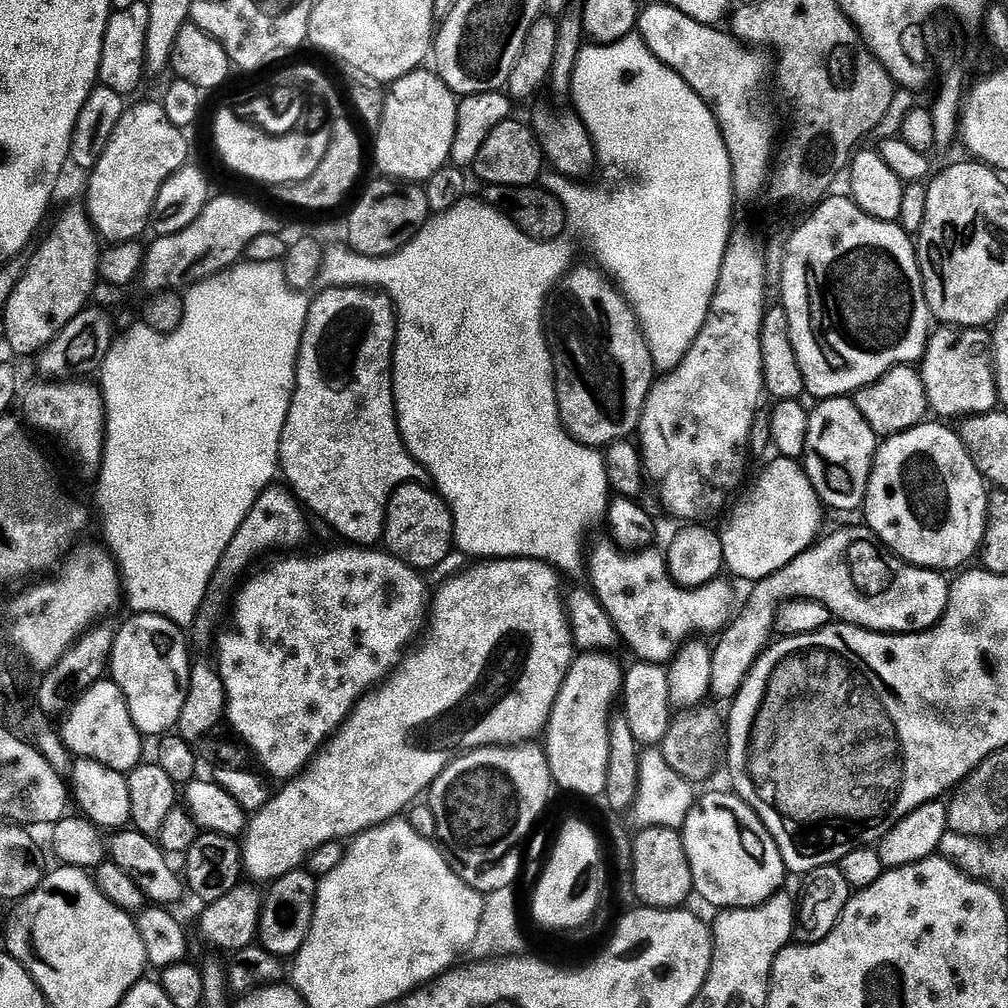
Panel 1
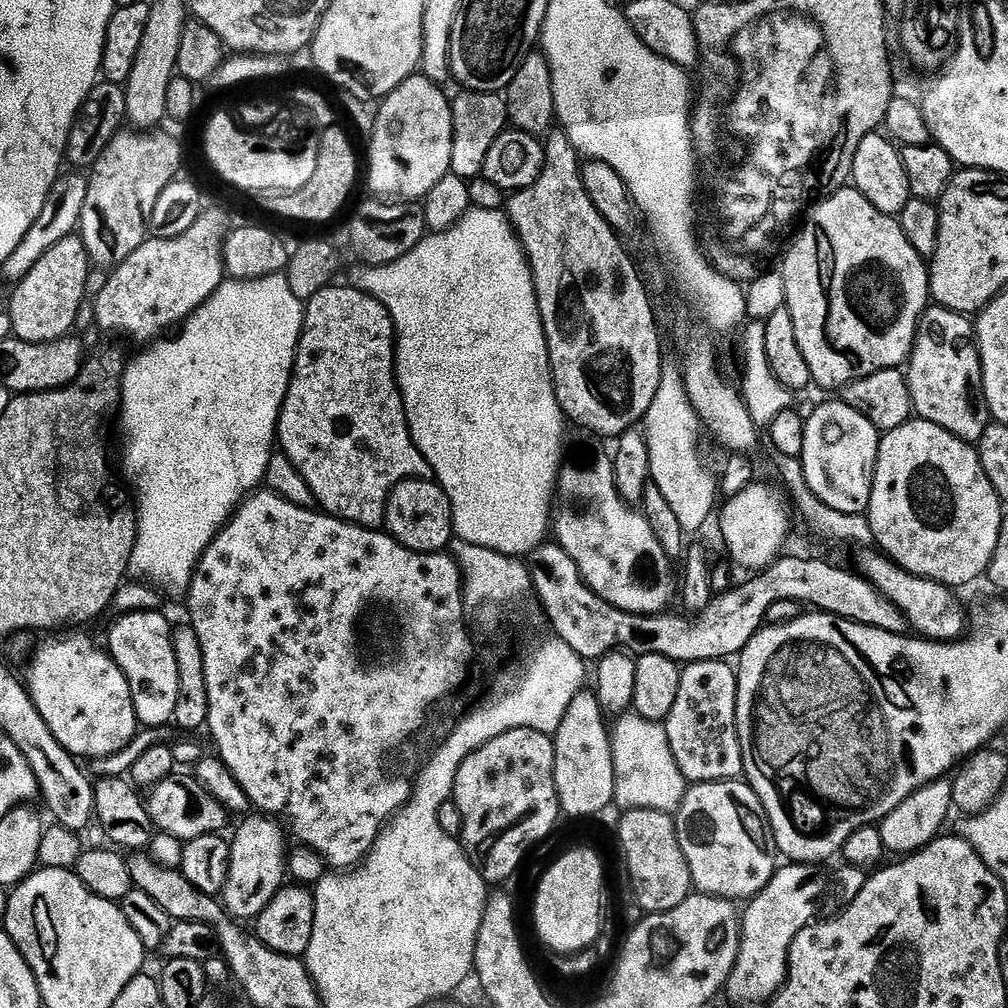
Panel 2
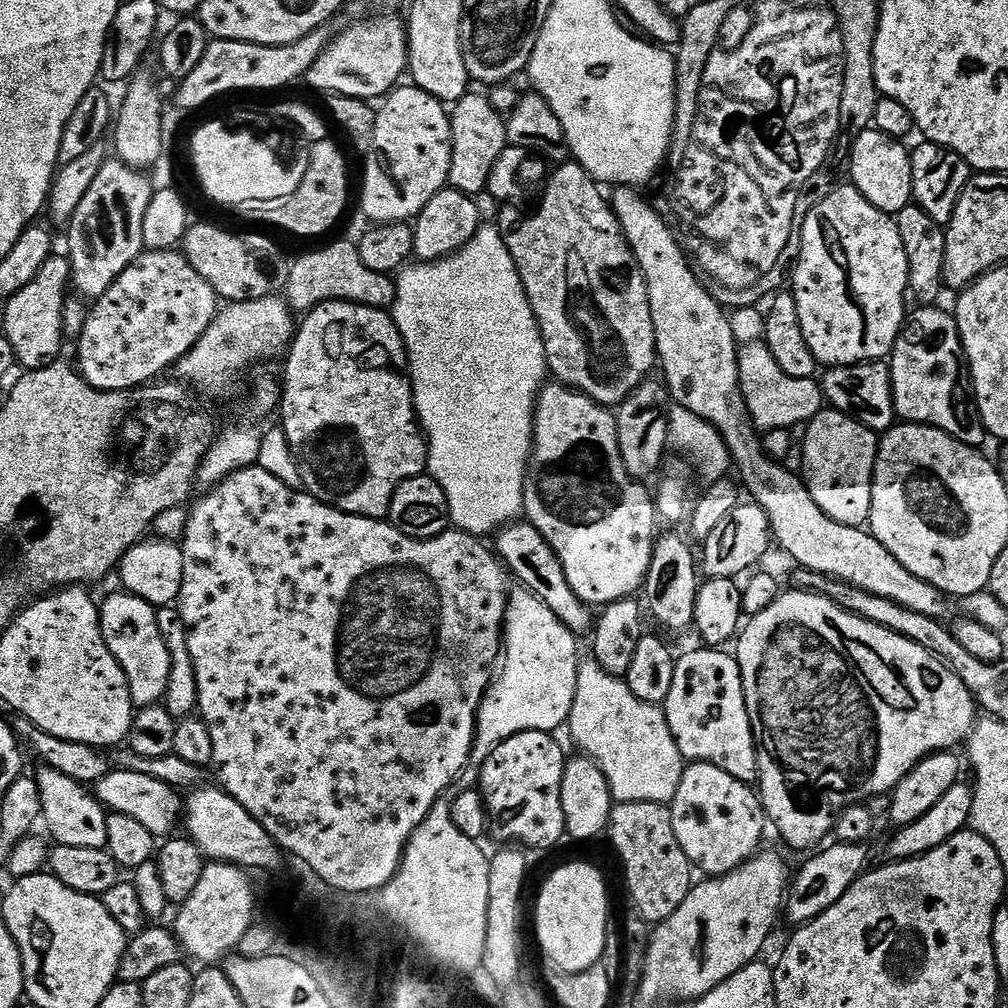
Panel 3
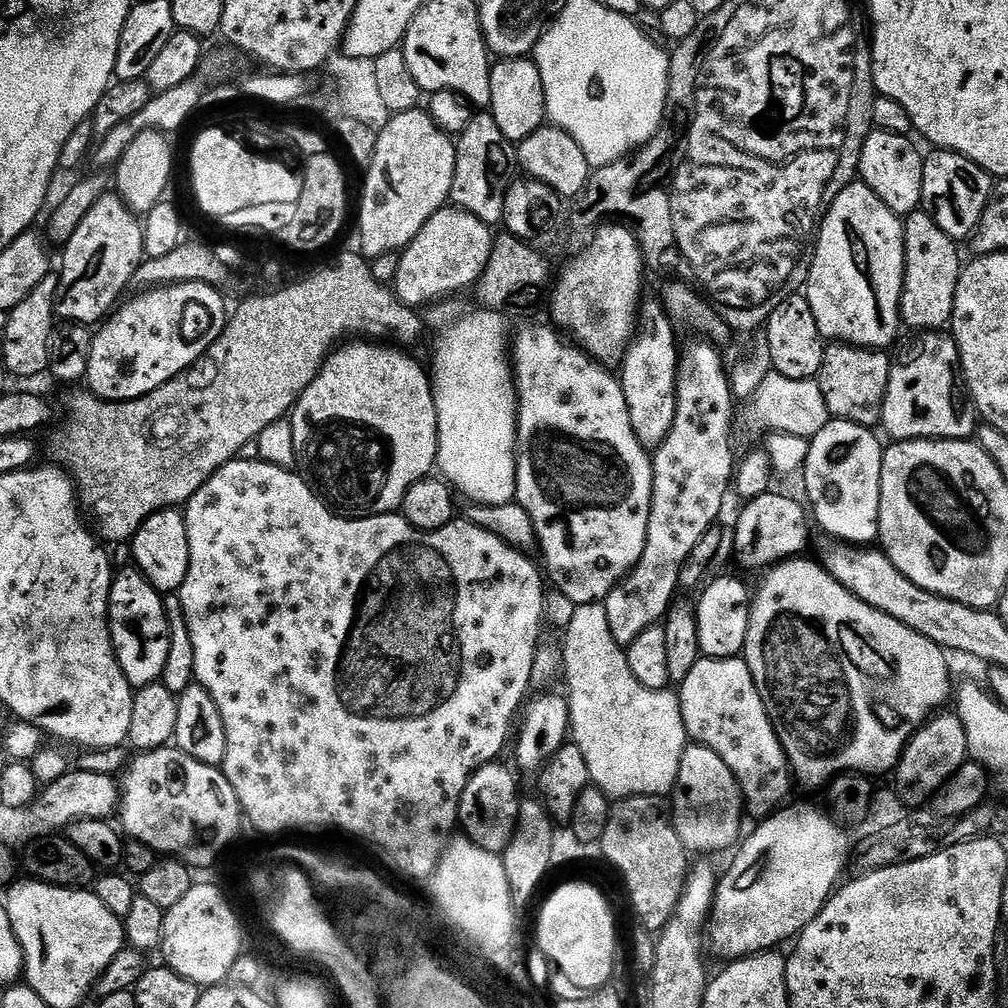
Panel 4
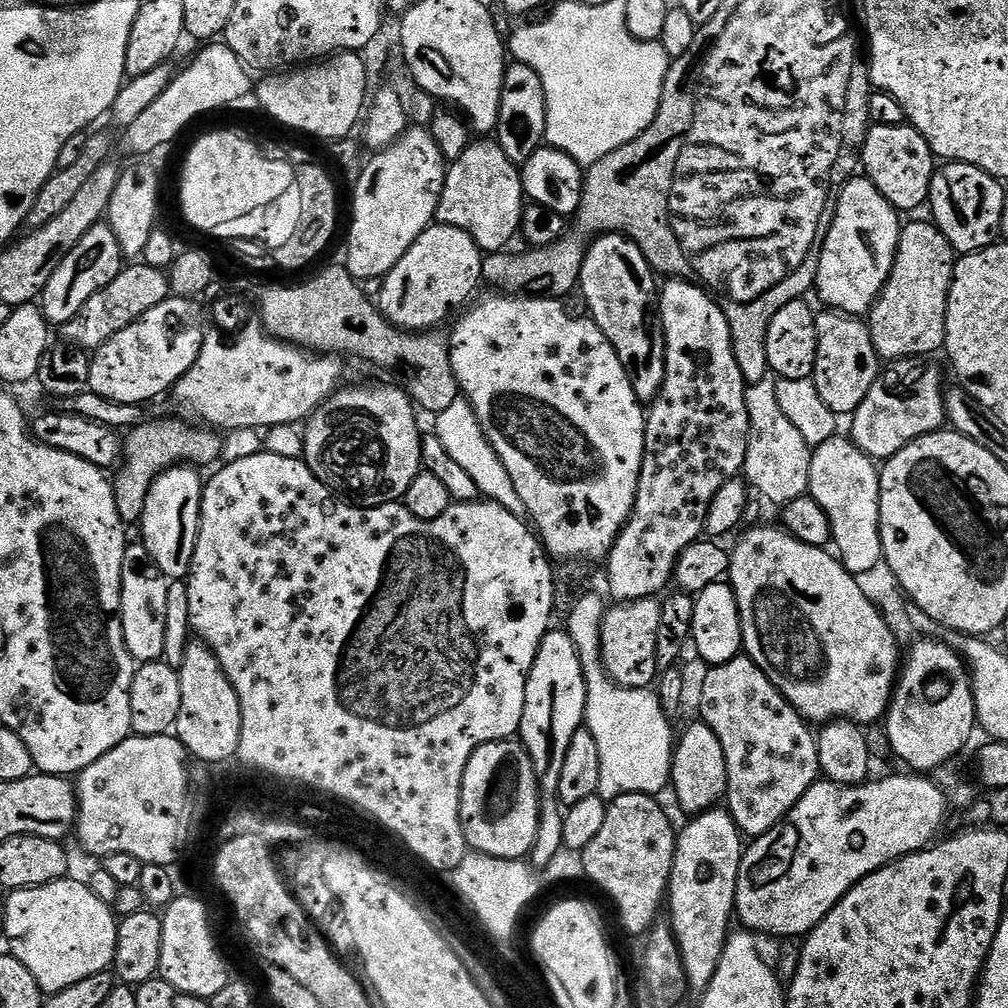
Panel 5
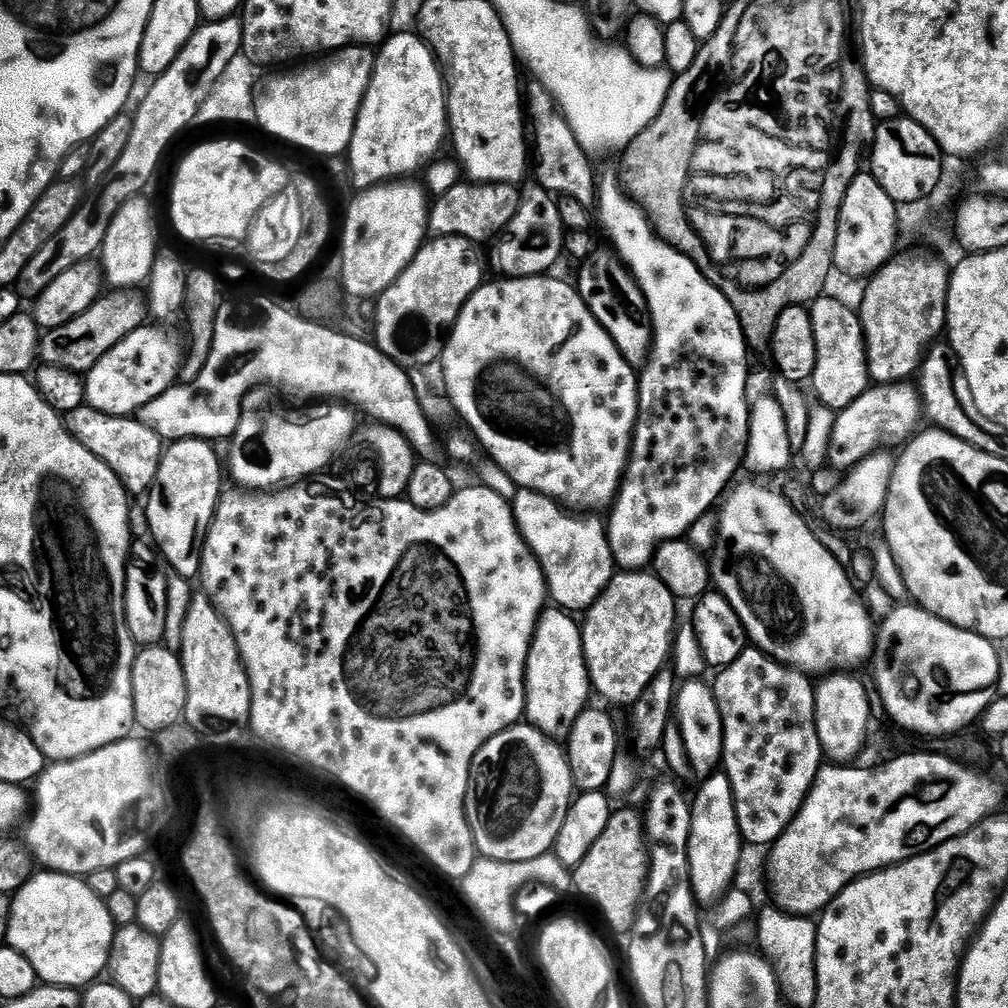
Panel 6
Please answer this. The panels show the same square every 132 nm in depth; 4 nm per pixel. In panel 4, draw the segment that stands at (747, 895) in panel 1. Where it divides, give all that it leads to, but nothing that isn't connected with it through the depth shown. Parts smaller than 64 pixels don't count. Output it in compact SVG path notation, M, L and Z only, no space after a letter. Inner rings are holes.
M692 742L684 749L682 762L678 766L674 795L670 800L670 811L676 822L678 834L689 853L712 854L708 852L720 852L723 848L730 847L729 849L731 849L741 839L740 819L746 816L746 805L742 799L740 783L734 778L730 766L726 766L726 762L722 762L722 758L718 758L718 754L714 754L714 750L701 744Z

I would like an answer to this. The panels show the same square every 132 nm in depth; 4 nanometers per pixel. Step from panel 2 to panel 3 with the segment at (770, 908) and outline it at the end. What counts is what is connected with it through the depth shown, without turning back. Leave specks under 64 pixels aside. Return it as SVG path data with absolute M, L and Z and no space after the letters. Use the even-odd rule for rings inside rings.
M829 843L827 847L820 850L825 850L825 852L817 851L812 854L817 854L817 856L810 857L801 866L800 873L797 876L795 873L786 893L786 916L793 920L793 925L803 926L808 921L821 916L826 909L834 906L834 902L838 902L847 894L854 881L859 880L865 869L869 867L868 852L864 849L865 845L863 843L835 843Z

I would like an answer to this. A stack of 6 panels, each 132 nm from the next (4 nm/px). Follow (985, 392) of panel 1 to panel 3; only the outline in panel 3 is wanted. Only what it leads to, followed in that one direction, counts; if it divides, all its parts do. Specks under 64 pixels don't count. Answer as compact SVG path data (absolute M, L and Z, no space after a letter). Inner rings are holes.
M920 306L913 316L911 313L910 323L900 329L896 347L892 350L890 371L896 414L904 422L941 428L958 442L979 449L980 443L986 440L986 433L984 424L980 421L980 409L974 399L964 343L960 341L960 332L955 323L949 322L949 313L947 316L932 308L935 307ZM947 320L948 324L944 324ZM932 324L940 325L935 328Z

